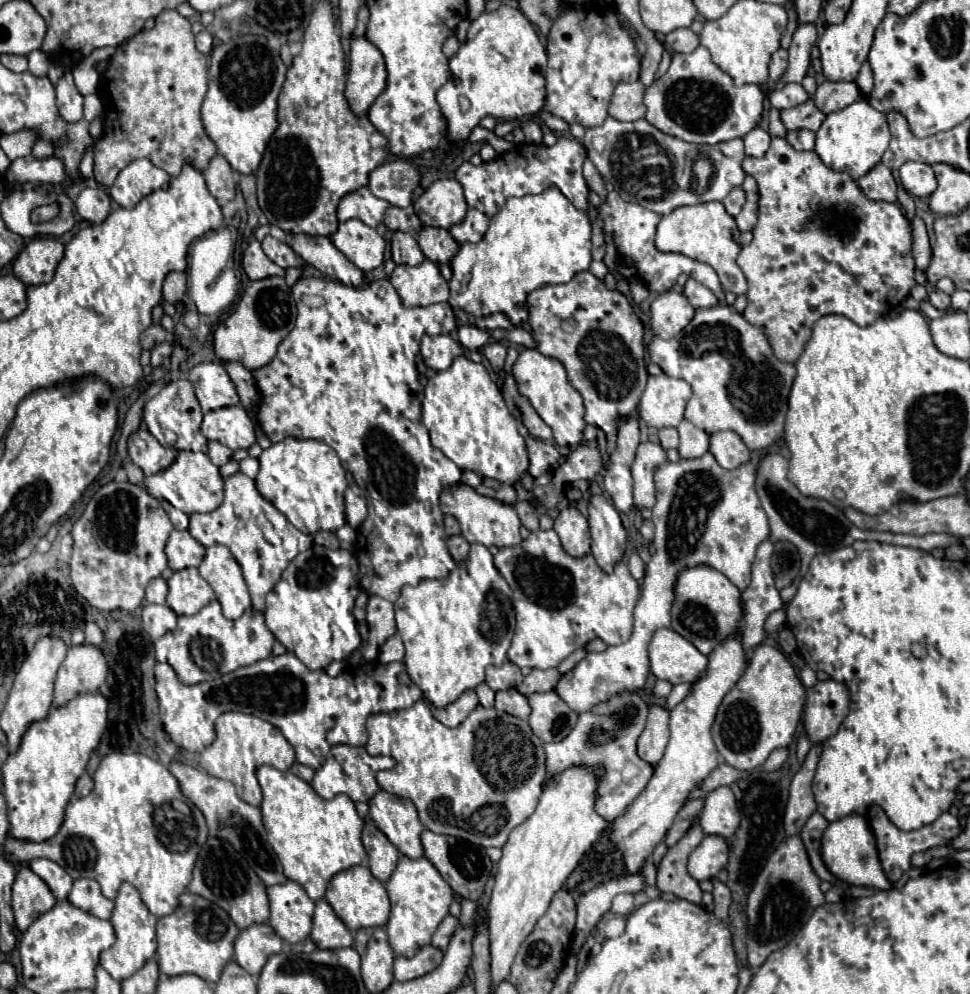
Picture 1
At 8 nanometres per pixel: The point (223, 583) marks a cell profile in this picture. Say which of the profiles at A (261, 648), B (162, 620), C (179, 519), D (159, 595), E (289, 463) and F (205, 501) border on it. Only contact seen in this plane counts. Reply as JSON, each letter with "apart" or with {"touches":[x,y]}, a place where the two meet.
{"A":{"touches":[225,616]},"B":"apart","C":"apart","D":"apart","E":"apart","F":"apart"}

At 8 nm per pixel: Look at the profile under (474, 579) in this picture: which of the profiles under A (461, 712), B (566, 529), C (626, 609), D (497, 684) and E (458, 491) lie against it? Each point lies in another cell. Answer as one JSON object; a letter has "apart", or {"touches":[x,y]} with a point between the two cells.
{"A":{"touches":[451,702]},"B":"apart","C":{"touches":[511,603]},"D":{"touches":[495,664]},"E":{"touches":[480,544]}}

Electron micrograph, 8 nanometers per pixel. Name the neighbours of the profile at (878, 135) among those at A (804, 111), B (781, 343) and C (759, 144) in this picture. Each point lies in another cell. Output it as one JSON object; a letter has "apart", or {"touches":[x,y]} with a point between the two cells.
{"A":{"touches":[821,124]},"B":{"touches":[831,168]},"C":"apart"}

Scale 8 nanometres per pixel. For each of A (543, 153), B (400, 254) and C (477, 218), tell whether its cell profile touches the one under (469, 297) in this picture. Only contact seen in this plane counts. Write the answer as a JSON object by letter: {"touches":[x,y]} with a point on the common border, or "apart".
{"A":{"touches":[538,193]},"B":"apart","C":{"touches":[481,238]}}

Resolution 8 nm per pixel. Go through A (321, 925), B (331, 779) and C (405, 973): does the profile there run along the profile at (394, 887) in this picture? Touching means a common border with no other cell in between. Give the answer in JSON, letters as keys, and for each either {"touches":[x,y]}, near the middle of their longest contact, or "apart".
{"A":"apart","B":"apart","C":{"touches":[414,953]}}

